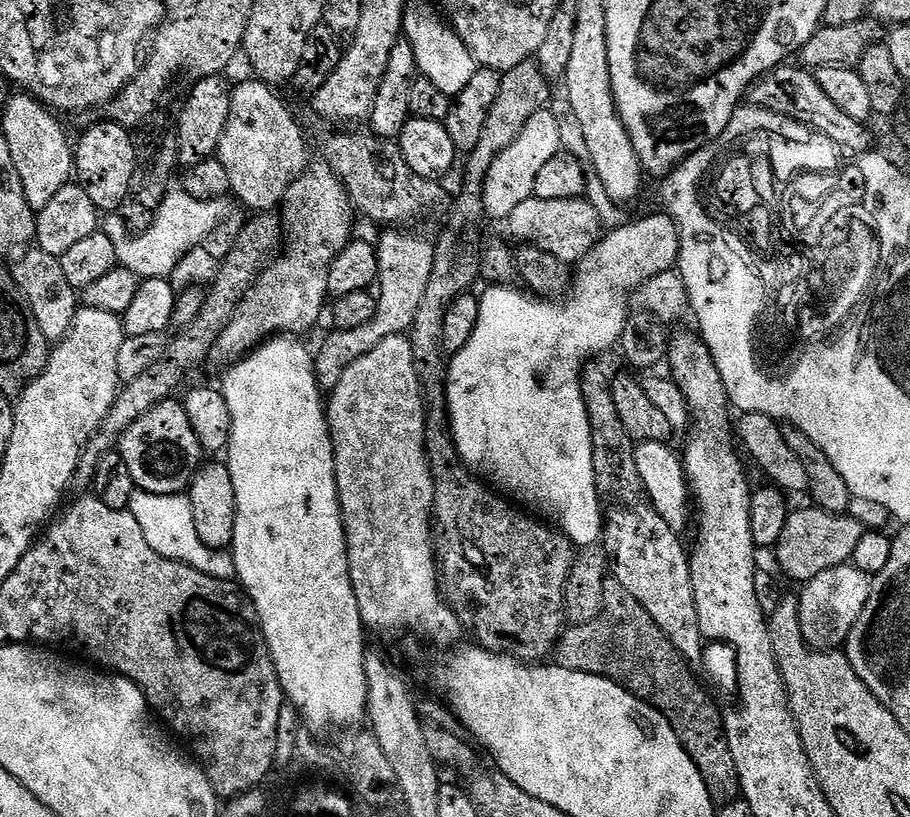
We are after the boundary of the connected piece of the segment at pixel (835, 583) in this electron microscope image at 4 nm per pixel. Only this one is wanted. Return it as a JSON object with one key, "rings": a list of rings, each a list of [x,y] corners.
{"rings":[[[849,562],[842,566],[834,566],[834,570],[822,570],[822,574],[818,574],[813,580],[807,581],[807,583],[801,587],[804,589],[798,592],[800,629],[804,635],[804,639],[808,641],[809,645],[815,646],[820,650],[827,649],[829,646],[843,645],[848,639],[854,622],[858,622],[858,618],[870,598],[873,577],[871,575],[867,576],[862,569],[855,568],[854,565],[855,563]]]}

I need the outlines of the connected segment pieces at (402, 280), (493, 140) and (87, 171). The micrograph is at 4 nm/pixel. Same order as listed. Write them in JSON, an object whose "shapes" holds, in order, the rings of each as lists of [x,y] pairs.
{"shapes":[[[[388,230],[380,240],[380,249],[374,256],[374,264],[380,267],[380,292],[376,301],[376,313],[366,326],[358,326],[358,330],[342,330],[341,332],[329,331],[324,345],[315,349],[316,383],[321,389],[331,390],[342,382],[342,374],[358,358],[370,354],[378,342],[387,336],[399,336],[407,333],[412,327],[414,318],[421,315],[422,294],[426,294],[426,286],[430,282],[430,274],[434,270],[436,261],[436,246],[424,236],[411,236],[408,232]]],[[[534,58],[503,73],[499,93],[484,122],[478,145],[468,154],[468,161],[464,164],[464,168],[472,172],[472,180],[476,180],[476,172],[488,173],[496,157],[503,155],[506,146],[513,144],[526,122],[530,120],[530,116],[547,105],[548,101],[543,96],[550,88],[551,81],[542,75],[540,64]]],[[[96,124],[74,148],[74,176],[80,187],[90,194],[90,202],[104,214],[115,213],[123,199],[128,197],[131,179],[138,169],[136,144],[129,129],[123,124]]]]}

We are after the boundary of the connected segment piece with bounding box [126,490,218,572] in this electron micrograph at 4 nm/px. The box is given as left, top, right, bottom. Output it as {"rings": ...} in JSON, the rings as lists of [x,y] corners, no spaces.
{"rings":[[[136,490],[127,497],[126,508],[134,518],[138,518],[138,526],[142,526],[142,534],[155,552],[188,564],[200,572],[209,571],[208,563],[218,556],[218,552],[217,549],[206,546],[202,538],[198,538],[198,526],[194,526],[194,510],[187,495],[150,494]]]}

